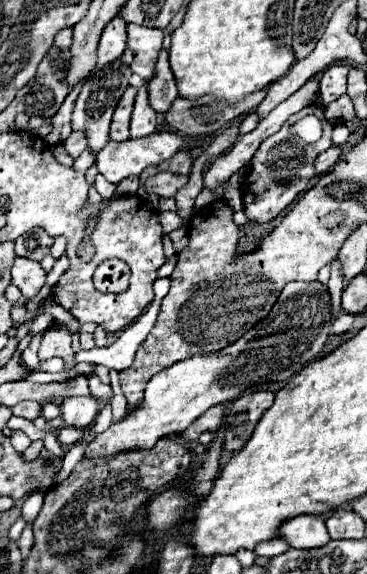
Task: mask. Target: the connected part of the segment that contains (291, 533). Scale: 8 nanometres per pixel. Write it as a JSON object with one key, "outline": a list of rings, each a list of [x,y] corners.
{"outline":[[[295,516],[287,522],[281,524],[279,536],[291,546],[299,550],[309,550],[309,548],[321,548],[325,546],[331,538],[325,528],[325,518],[323,516]]]}

